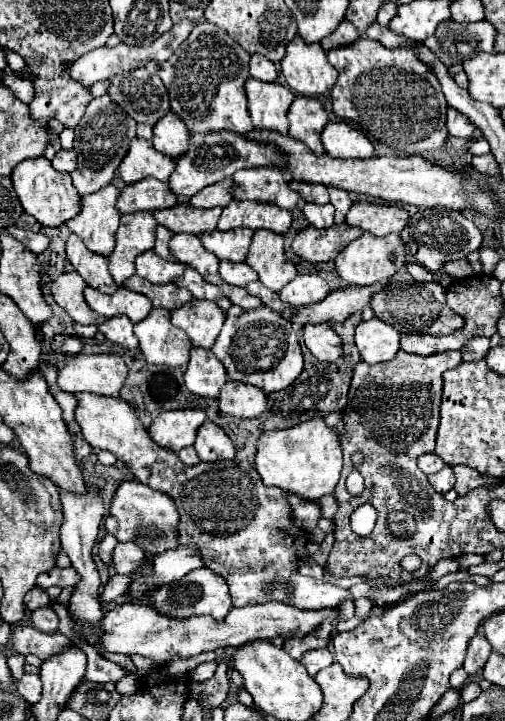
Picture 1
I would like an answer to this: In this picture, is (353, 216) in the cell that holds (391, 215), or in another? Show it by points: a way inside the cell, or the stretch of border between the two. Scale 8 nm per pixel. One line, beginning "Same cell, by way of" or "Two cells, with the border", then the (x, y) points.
Same cell, by way of (372, 216)

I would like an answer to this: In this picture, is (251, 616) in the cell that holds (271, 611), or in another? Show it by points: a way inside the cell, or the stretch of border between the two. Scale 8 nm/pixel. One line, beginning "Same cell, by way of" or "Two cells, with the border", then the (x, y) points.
Same cell, by way of (261, 612)

